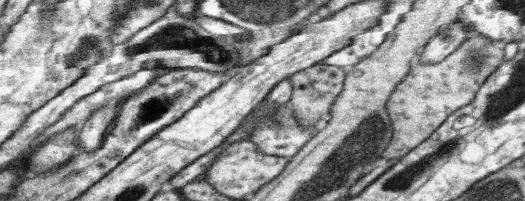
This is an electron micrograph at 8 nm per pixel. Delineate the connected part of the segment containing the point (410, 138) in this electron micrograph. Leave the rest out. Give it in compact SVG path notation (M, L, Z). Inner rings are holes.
M469 29L469 37L465 39L465 43L443 61L429 63L419 61L417 57L411 59L407 77L389 97L387 111L391 115L395 135L391 135L391 145L387 147L387 151L383 151L383 159L403 159L409 151L415 151L415 147L435 135L435 131L447 121L451 113L467 107L475 99L479 87L485 83L485 79L489 79L489 75L497 71L503 59L507 59L505 43L487 39L473 29Z

